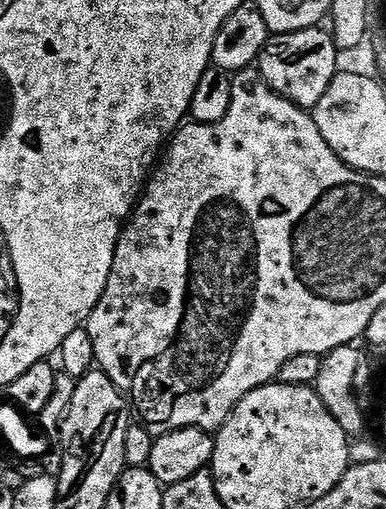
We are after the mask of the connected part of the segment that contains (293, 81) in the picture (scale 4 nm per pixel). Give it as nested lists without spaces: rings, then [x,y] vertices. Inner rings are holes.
[[[322,26],[301,29],[284,35],[271,35],[257,60],[258,74],[264,83],[290,103],[304,109],[314,109],[317,101],[325,97],[325,89],[340,74],[341,52],[330,30]]]

